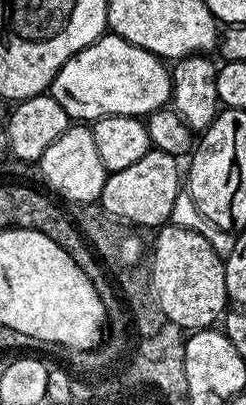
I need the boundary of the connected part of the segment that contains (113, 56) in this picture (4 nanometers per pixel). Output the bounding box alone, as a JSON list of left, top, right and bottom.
[48,33,172,121]

